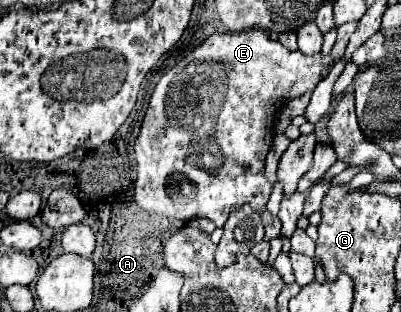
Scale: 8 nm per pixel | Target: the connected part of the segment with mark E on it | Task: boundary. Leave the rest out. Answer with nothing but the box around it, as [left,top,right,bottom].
[134,21,356,227]

